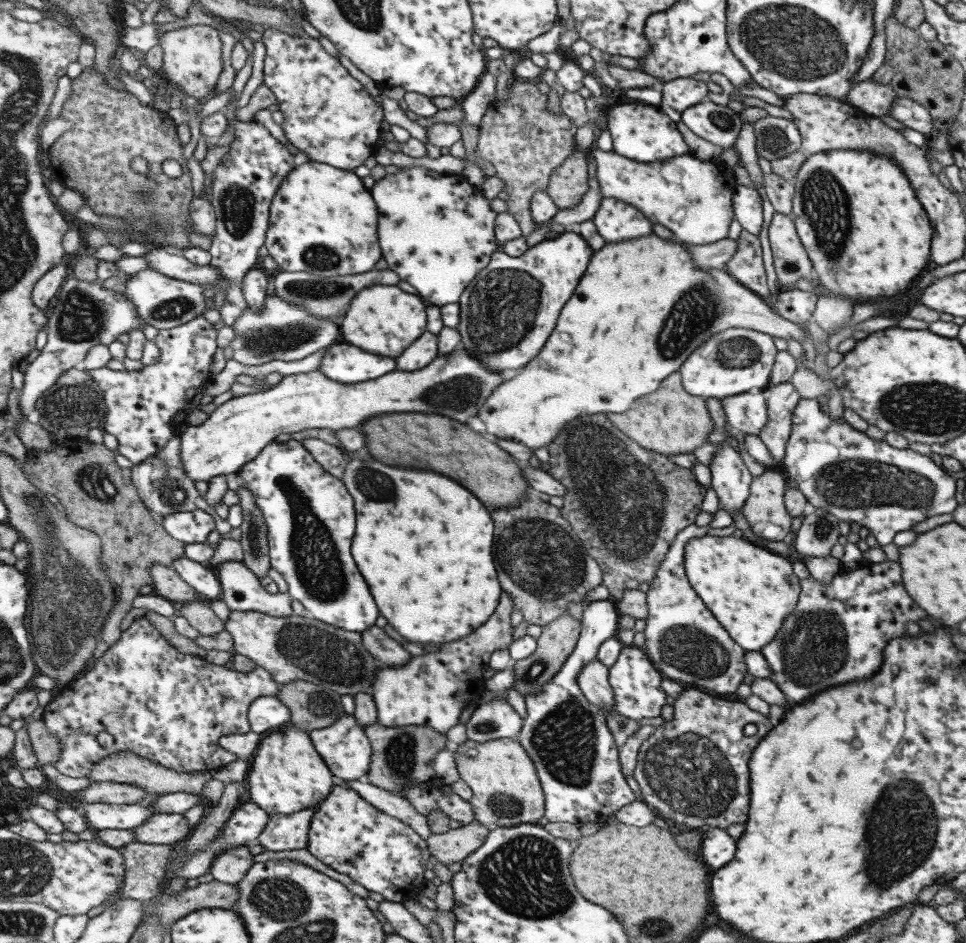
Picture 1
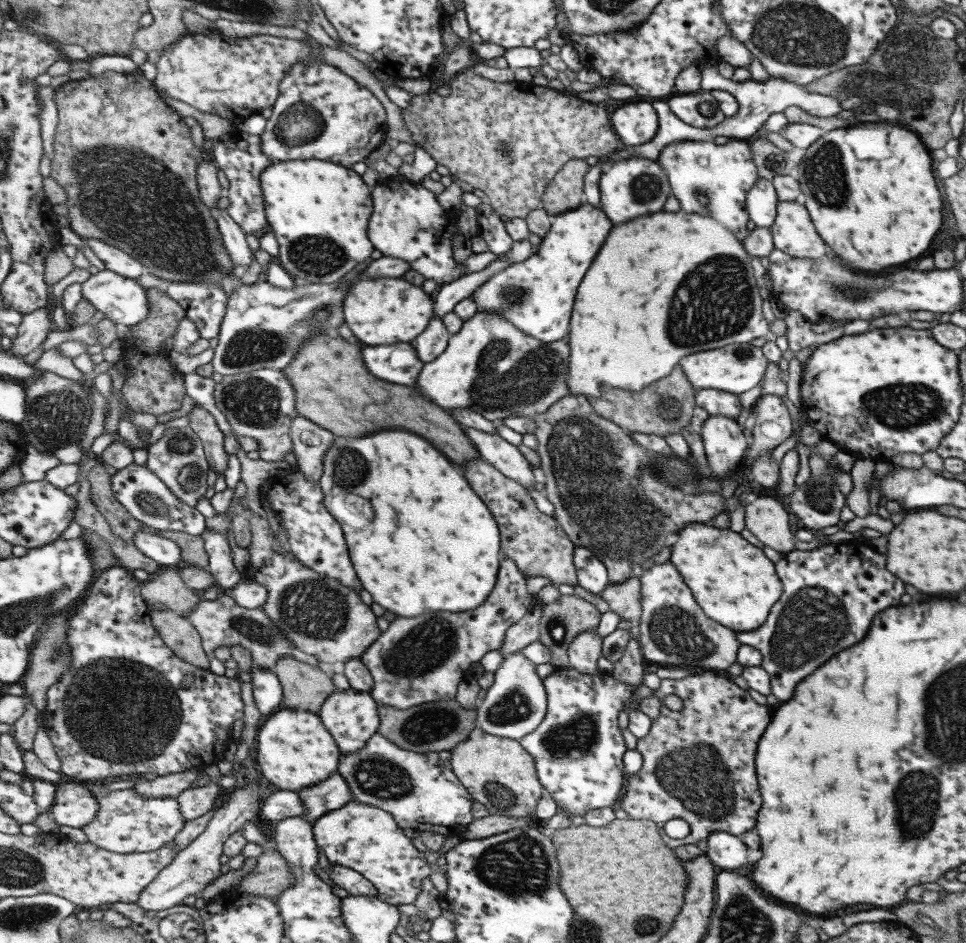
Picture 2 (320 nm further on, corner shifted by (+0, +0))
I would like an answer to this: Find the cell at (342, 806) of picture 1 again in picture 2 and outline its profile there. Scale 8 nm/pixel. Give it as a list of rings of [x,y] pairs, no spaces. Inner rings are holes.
[[[353,800],[312,821],[314,841],[323,850],[328,862],[340,864],[342,867],[358,872],[375,887],[378,900],[397,906],[413,904],[415,896],[421,890],[421,880],[431,874],[430,866],[425,863],[426,854],[415,849],[410,839],[405,837],[401,831],[402,828],[396,825],[388,812]]]

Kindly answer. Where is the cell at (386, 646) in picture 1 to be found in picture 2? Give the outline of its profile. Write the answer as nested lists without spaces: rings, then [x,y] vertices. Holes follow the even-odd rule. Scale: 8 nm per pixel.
[[[255,513],[247,516],[249,522],[250,543],[246,546],[249,554],[249,562],[242,574],[243,579],[250,579],[267,589],[267,598],[260,606],[266,617],[272,622],[278,631],[303,654],[314,656],[321,664],[330,666],[334,662],[346,663],[350,658],[360,657],[365,649],[379,636],[380,630],[376,625],[376,617],[365,606],[359,594],[349,590],[337,579],[327,579],[323,575],[315,574],[309,568],[301,566],[299,560],[295,560],[290,554],[283,556],[273,551],[273,542],[276,536],[271,533],[265,517]]]

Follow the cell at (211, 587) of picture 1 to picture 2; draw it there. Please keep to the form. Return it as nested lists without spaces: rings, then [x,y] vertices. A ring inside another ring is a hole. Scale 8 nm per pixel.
[[[147,528],[132,536],[132,543],[143,555],[151,558],[158,567],[180,568],[180,548],[166,536],[157,535]]]

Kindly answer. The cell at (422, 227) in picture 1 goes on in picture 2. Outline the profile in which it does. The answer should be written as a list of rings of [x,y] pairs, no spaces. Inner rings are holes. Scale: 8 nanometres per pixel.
[[[379,182],[370,192],[371,216],[366,235],[375,250],[381,255],[404,260],[424,279],[431,279],[437,286],[451,282],[467,274],[463,263],[457,265],[451,257],[451,240],[458,232],[456,222],[457,209],[441,208],[436,196],[419,183]]]

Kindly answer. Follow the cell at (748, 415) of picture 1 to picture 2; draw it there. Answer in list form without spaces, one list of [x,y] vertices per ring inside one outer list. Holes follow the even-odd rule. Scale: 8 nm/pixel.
[[[710,388],[694,389],[694,403],[711,416],[726,416],[731,420],[736,420],[741,412],[737,395]]]

